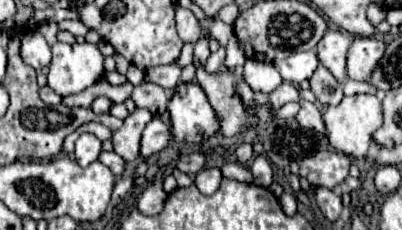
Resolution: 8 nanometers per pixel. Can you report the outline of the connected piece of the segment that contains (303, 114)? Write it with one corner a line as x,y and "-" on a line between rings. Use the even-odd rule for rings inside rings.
302,100
302,108
296,114
296,120
300,122
300,126
316,130
316,132
324,132
324,122
322,122
322,114
320,110
312,104
312,102
304,102

